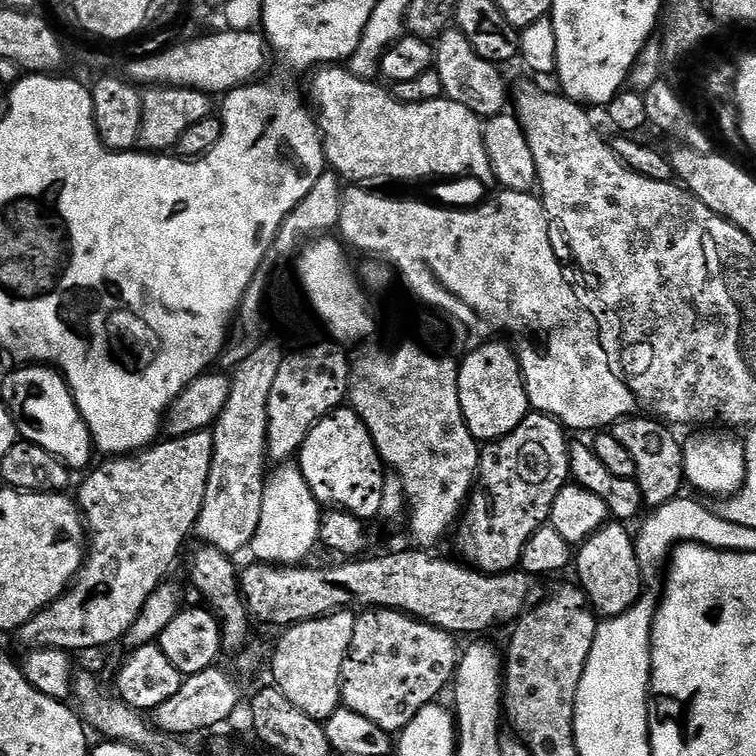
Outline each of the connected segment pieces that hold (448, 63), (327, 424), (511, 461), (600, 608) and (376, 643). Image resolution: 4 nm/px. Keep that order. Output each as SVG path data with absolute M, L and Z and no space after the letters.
M452 26L448 31L443 32L434 44L434 70L439 73L444 86L444 96L454 102L459 102L461 106L466 106L466 110L474 110L474 114L481 118L489 116L498 116L505 111L510 104L510 92L508 96L508 84L504 81L504 76L497 65L492 64L486 58L482 58L478 54L478 50L474 50L474 46L470 46L470 38L466 38L466 34L462 34L460 29Z
M341 406L335 412L324 416L310 430L306 442L300 447L298 453L298 465L313 491L314 498L321 506L328 508L341 508L350 514L354 514L360 520L371 522L377 519L382 510L382 486L384 485L385 465L380 458L380 451L374 446L370 430L361 422L358 413L351 407Z
M532 410L510 434L483 445L480 470L458 528L464 535L463 559L471 567L499 574L519 565L526 542L549 523L554 498L569 483L567 435L560 421Z
M609 522L604 527L597 530L586 543L579 545L578 551L574 556L574 573L575 579L578 581L579 587L584 589L584 593L588 596L588 602L593 609L601 617L617 616L626 610L630 610L630 606L634 606L638 602L641 592L646 588L646 577L640 570L640 563L636 557L636 541L633 533L627 532L625 525L620 522Z
M389 608L364 610L356 617L354 638L350 642L350 650L346 654L346 662L342 666L340 679L340 699L343 707L362 714L362 718L370 718L382 730L399 734L416 716L418 710L433 703L444 687L453 683L456 667L460 664L461 645L457 637L441 628L431 628L422 620L416 620L404 612L395 612Z

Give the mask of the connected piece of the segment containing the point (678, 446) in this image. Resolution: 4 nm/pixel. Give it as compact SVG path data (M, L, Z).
M637 414L616 421L610 431L612 436L618 438L618 442L622 442L622 446L626 446L626 450L634 457L635 482L649 509L661 508L666 502L677 499L681 495L680 487L685 487L686 484L684 445L681 437L676 437L672 433L675 431L667 423L648 414Z

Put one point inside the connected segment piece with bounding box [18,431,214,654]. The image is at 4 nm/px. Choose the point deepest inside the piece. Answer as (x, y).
(139, 509)

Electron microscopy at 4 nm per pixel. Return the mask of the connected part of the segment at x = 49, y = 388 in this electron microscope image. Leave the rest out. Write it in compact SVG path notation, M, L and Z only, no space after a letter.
M16 366L4 380L2 400L14 414L23 439L42 446L42 450L50 450L50 454L57 456L70 470L87 469L93 463L92 435L72 397L72 389L55 368Z

